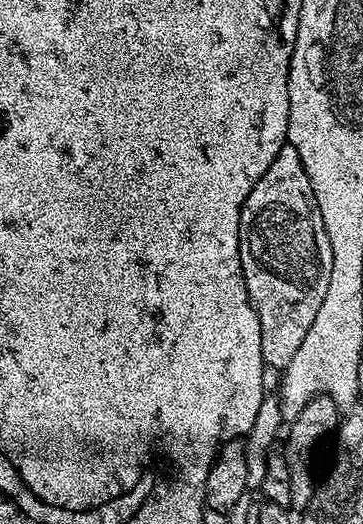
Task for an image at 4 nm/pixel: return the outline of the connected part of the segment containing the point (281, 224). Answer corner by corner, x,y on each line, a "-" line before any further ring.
288,142
280,154
276,154
272,166
268,166
260,182
252,186
244,202
240,214
238,249
246,289
260,318
262,363
270,370
285,370
296,350
300,350
308,334
308,326
312,326
316,310
320,310
320,302
324,302
324,294
328,294
328,282
332,278
332,242
328,242
328,230
324,230
324,218
320,218
320,206
314,197
312,182
304,170
304,162

